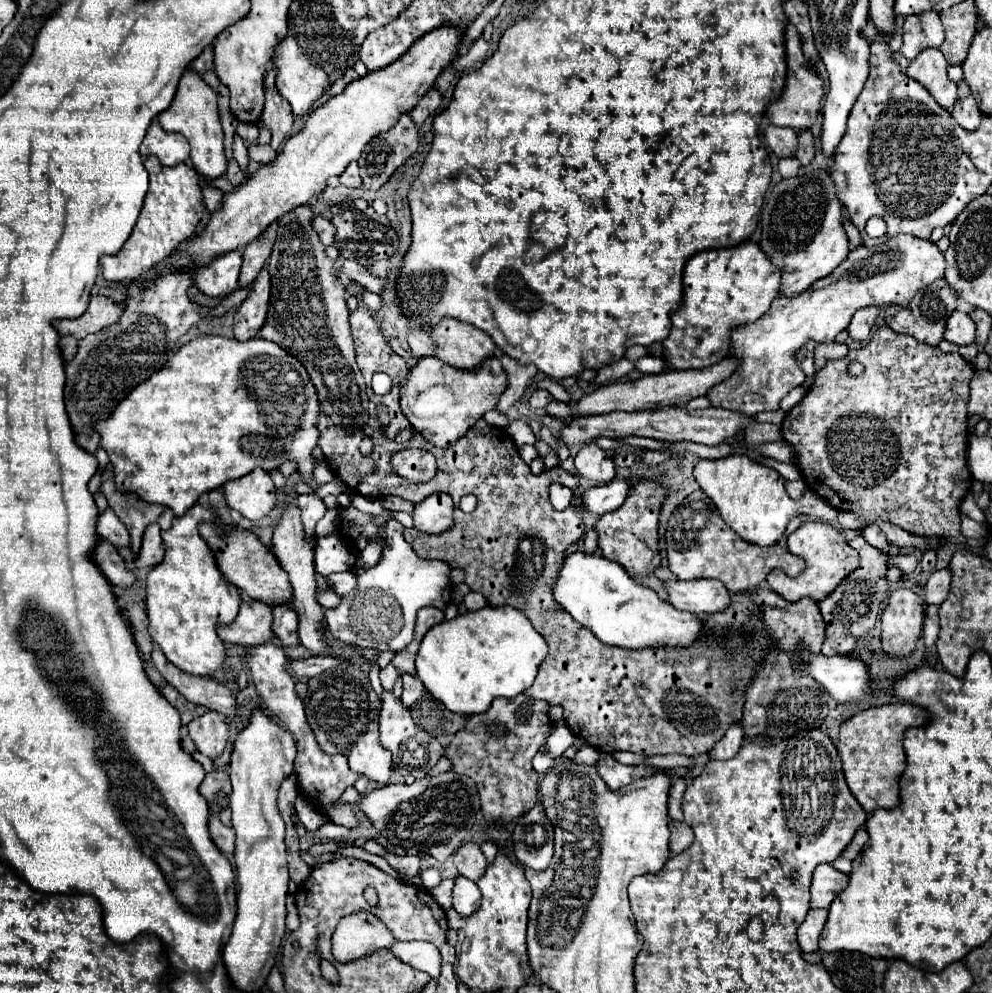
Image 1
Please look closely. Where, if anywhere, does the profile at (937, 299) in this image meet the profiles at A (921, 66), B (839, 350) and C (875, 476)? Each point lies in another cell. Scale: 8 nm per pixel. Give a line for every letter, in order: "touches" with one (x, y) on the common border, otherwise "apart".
A: apart
B: apart
C: touches (910, 336)

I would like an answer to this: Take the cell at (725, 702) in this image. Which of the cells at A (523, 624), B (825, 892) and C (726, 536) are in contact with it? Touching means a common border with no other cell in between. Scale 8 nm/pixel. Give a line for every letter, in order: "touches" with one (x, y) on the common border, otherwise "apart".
A: touches (533, 628)
B: apart
C: touches (747, 589)

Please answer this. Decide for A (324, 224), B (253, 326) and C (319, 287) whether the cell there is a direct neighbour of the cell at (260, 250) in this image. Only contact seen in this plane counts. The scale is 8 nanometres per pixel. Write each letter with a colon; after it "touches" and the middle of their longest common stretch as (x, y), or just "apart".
A: apart
B: touches (258, 274)
C: touches (274, 243)

